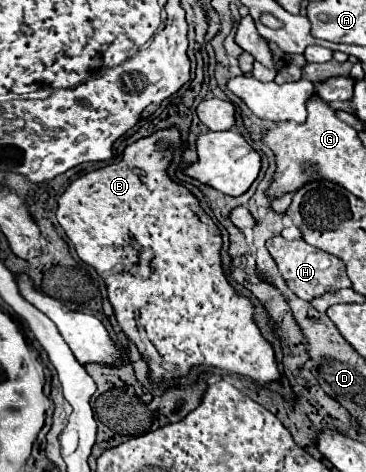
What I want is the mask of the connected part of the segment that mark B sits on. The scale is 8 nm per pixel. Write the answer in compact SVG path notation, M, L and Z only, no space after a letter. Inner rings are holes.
M177 128L159 130L135 144L129 144L119 164L87 172L69 184L59 198L57 220L73 242L79 258L85 264L91 264L105 280L109 300L123 334L137 344L143 358L149 362L151 382L185 376L195 364L217 366L227 372L247 376L259 384L279 380L275 354L253 322L251 302L245 296L239 296L223 274L219 256L223 240L219 228L199 208L197 198L187 188L175 184L165 172L173 150L181 146ZM131 242L137 244L135 250L151 248L157 254L153 260L153 274L145 280L137 272L139 256L135 252L127 252L131 250Z

